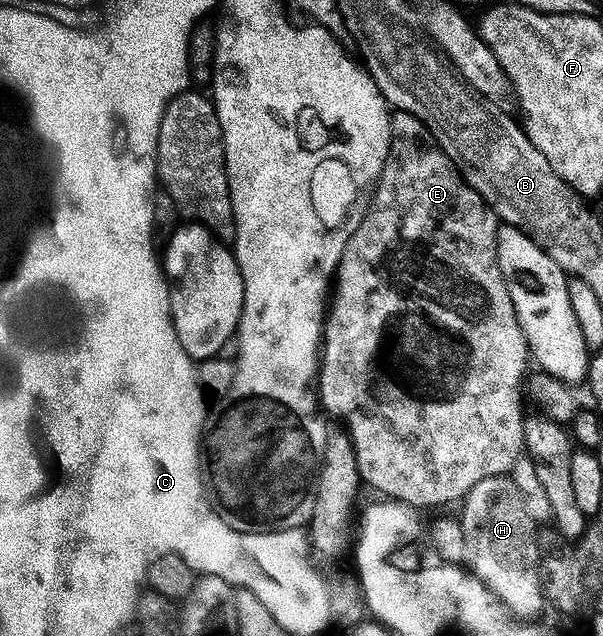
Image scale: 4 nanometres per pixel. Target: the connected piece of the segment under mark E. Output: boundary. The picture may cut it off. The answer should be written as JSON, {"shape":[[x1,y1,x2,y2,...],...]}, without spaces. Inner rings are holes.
{"shape":[[397,112,391,118,390,124,392,126,392,138,388,144,388,154,384,160,384,165,380,168,380,178,376,181,375,189,372,190,372,201,368,204,368,210,364,213,362,223,358,223,354,235,350,235,350,239,342,251,340,265,336,269,334,292,331,294,330,304,326,309,326,320,322,326,322,358,318,374,318,401,325,414,333,413,334,416,341,417,345,421,343,424,346,426,348,436,352,439,352,446,358,459,360,480,367,488,369,485,370,488,377,489,380,493,385,493,388,496,385,498,401,505,411,505,413,507,421,507,420,505,448,505,451,501,459,502,474,487,474,483,482,483,482,479,511,474,512,468,516,466,516,460,525,452,524,418,526,408,524,409,523,403,520,402,520,391,522,395,522,390,526,385,526,374,529,372,530,354,528,344,524,338,524,332,518,323,518,315,514,311,514,303,510,299,510,291,506,287,506,279,502,279,502,267,498,267,498,231,502,224,500,218,484,202,482,195,478,195,478,191,474,191,474,187,470,187,470,183,466,183,463,175,456,170,456,164,445,155,440,144,434,139,434,135,420,120,409,113]]}

